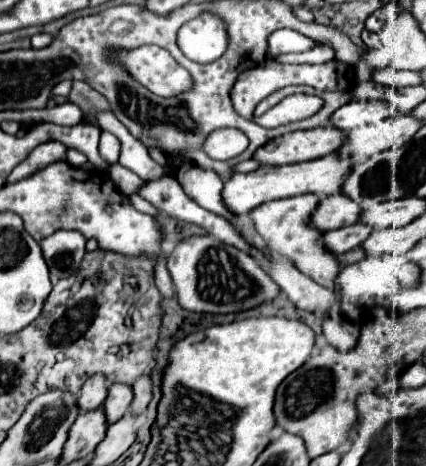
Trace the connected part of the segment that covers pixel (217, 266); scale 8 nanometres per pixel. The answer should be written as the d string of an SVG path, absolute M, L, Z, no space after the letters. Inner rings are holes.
M188 237L168 255L168 271L176 285L176 297L186 311L194 313L240 313L274 301L280 289L270 275L244 251L220 243L216 237Z

